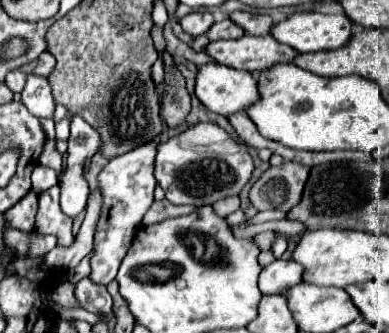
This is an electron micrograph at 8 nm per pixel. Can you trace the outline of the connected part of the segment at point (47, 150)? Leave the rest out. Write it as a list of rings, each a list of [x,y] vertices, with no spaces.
[[[45,140],[43,152],[41,152],[41,156],[39,156],[39,164],[49,166],[49,168],[57,170],[57,174],[61,174],[61,170],[63,170],[63,166],[61,166],[61,164],[63,164],[63,156],[57,152],[55,140]]]

